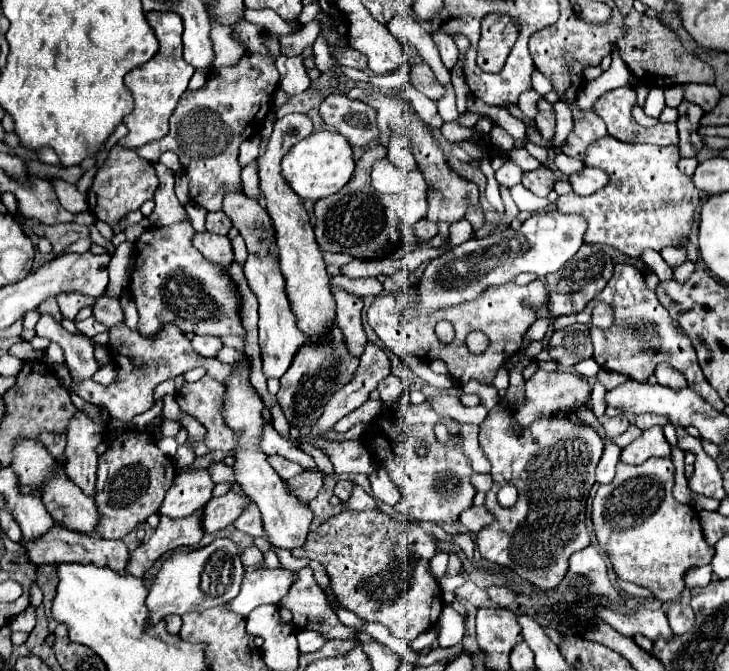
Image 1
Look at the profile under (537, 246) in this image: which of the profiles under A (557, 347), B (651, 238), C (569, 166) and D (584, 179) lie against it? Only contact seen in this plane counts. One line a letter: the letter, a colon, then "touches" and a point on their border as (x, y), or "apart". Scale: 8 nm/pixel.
A: apart
B: touches (580, 216)
C: apart
D: apart

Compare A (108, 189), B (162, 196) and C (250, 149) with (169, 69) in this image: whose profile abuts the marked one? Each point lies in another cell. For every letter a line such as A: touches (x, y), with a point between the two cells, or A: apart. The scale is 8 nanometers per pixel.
A: touches (127, 147)
B: apart
C: apart

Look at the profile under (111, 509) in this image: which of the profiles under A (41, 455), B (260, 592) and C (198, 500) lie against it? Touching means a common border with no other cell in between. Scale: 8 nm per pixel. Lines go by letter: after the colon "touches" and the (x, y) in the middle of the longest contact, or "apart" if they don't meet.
A: touches (98, 515)
B: apart
C: touches (166, 491)

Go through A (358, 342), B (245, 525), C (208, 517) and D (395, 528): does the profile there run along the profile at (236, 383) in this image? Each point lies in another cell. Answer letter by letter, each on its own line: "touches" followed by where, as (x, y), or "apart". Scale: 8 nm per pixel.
A: apart
B: touches (260, 518)
C: touches (247, 496)
D: touches (303, 544)

